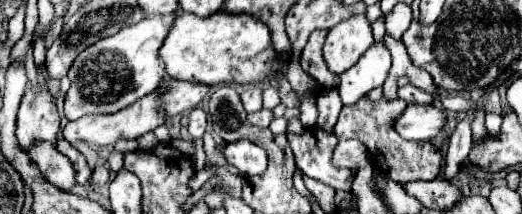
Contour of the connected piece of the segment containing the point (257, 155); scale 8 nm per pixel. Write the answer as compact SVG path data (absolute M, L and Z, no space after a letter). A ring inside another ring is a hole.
M234 141L226 145L224 157L228 163L232 163L234 167L238 167L242 171L242 175L252 177L252 175L262 175L266 171L266 151L258 145L254 145L252 141Z

